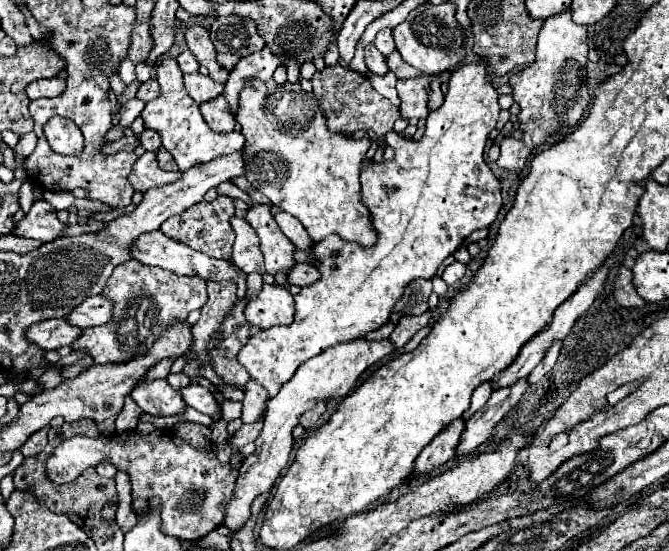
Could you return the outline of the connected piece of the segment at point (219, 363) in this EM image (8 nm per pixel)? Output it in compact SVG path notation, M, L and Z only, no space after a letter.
M237 299L235 307L225 315L219 333L211 339L211 365L213 371L227 383L235 387L243 387L249 381L247 371L237 361L237 353L247 343L251 335L251 325L247 323L243 309L247 299Z

